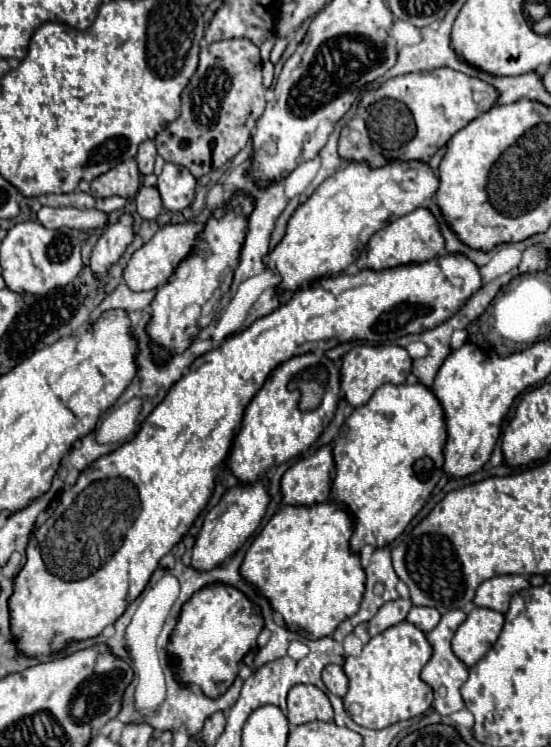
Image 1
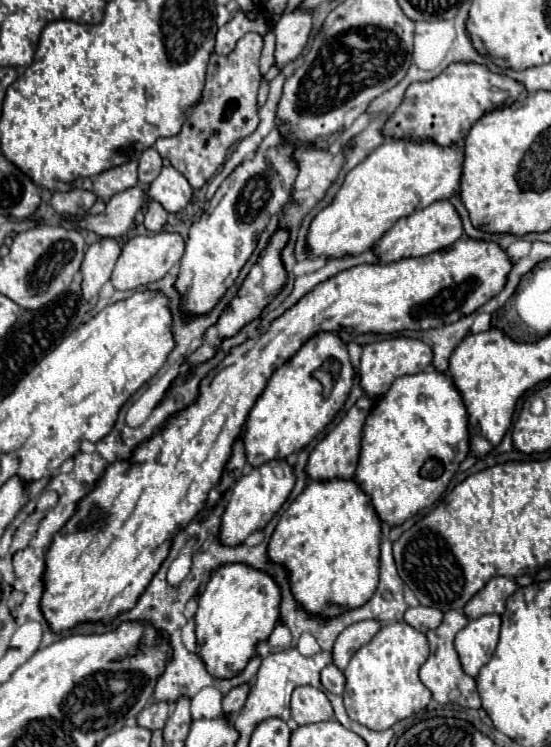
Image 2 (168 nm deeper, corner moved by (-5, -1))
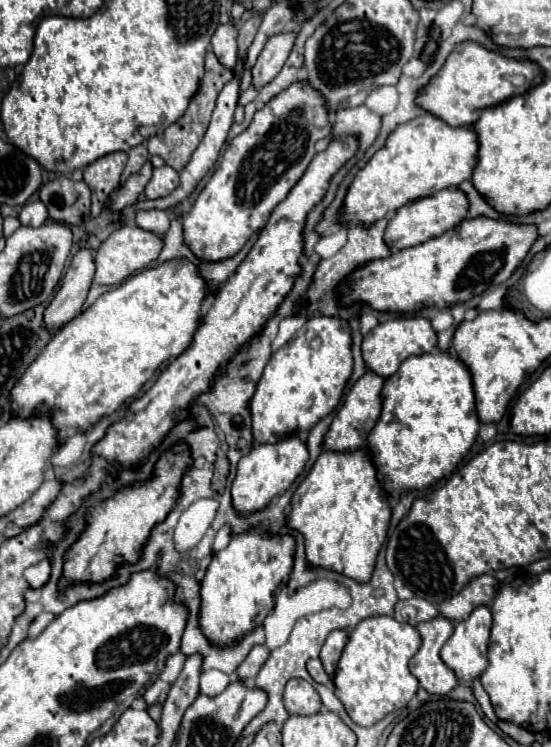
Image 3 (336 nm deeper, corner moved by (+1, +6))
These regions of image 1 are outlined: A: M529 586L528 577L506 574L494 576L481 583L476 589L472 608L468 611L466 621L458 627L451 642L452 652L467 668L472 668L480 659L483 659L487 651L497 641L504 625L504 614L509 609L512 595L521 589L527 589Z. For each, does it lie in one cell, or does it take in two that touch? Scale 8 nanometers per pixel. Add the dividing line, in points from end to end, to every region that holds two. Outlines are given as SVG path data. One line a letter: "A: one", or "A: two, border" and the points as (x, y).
A: two, border (472, 606), (483, 606), (503, 614)

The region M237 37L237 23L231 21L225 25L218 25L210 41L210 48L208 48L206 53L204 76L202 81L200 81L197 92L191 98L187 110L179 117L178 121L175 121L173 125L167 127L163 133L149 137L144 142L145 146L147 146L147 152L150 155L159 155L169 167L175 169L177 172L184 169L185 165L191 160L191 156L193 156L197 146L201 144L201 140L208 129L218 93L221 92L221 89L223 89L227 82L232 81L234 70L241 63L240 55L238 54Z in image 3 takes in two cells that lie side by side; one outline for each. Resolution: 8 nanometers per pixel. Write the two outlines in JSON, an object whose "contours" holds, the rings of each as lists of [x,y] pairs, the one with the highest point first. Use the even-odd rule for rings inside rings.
{"contours":[[[[231,21],[220,24],[210,41],[210,48],[215,52],[217,60],[227,69],[234,71],[241,63],[238,54],[238,28],[237,23]]],[[[208,48],[204,63],[204,76],[202,81],[200,81],[197,92],[191,98],[187,110],[179,117],[178,121],[167,127],[163,133],[149,137],[144,142],[145,146],[147,146],[147,152],[150,155],[162,157],[165,160],[164,162],[172,169],[175,169],[175,171],[182,171],[191,160],[191,156],[193,156],[197,146],[201,144],[201,140],[208,129],[218,93],[221,92],[227,82],[232,81],[233,74],[234,71],[221,65],[212,48]]]]}

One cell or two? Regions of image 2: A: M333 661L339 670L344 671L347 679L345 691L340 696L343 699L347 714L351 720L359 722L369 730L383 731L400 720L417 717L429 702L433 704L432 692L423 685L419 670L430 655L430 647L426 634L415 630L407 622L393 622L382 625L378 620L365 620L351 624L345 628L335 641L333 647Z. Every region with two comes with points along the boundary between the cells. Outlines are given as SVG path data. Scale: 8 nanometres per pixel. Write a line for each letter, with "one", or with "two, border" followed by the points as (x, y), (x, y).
A: two, border (382, 625), (370, 640), (348, 660), (344, 670)

